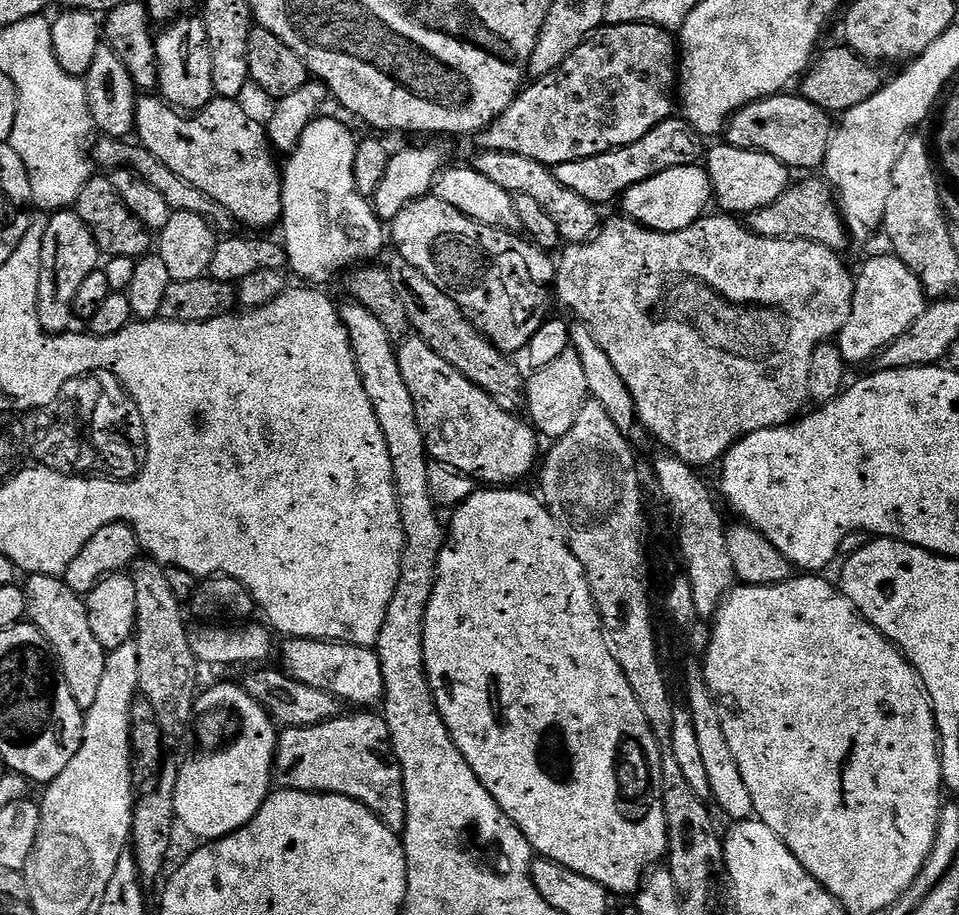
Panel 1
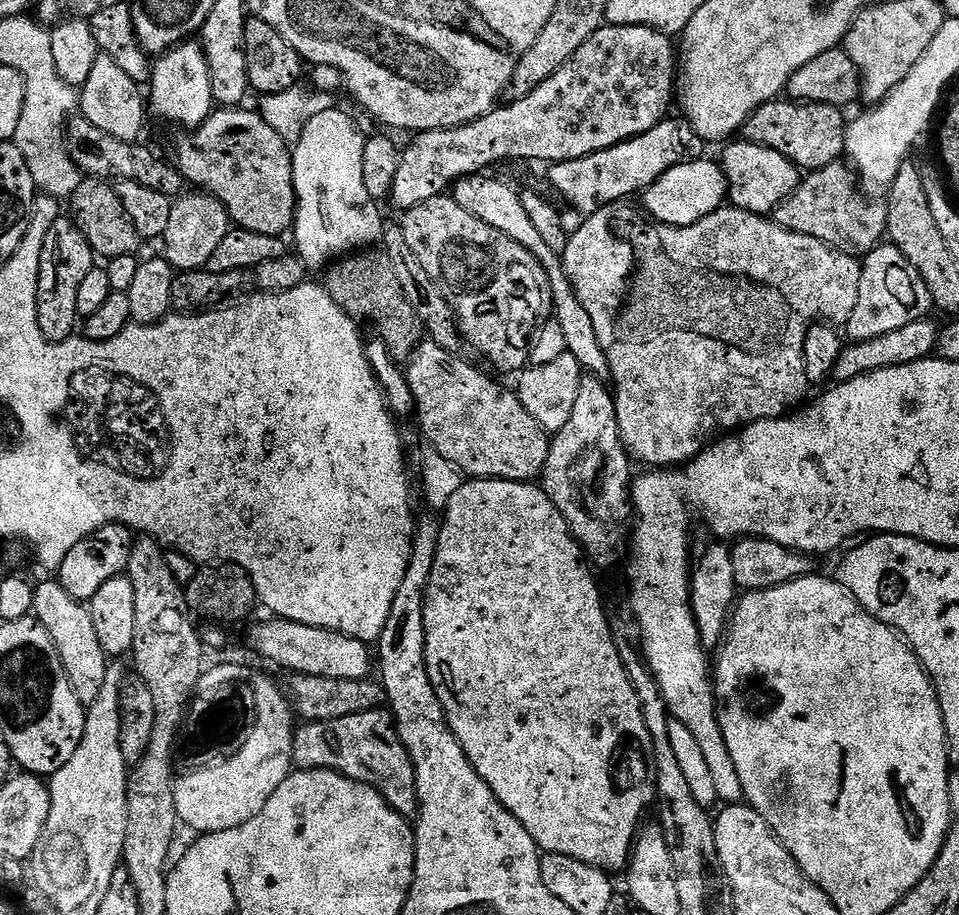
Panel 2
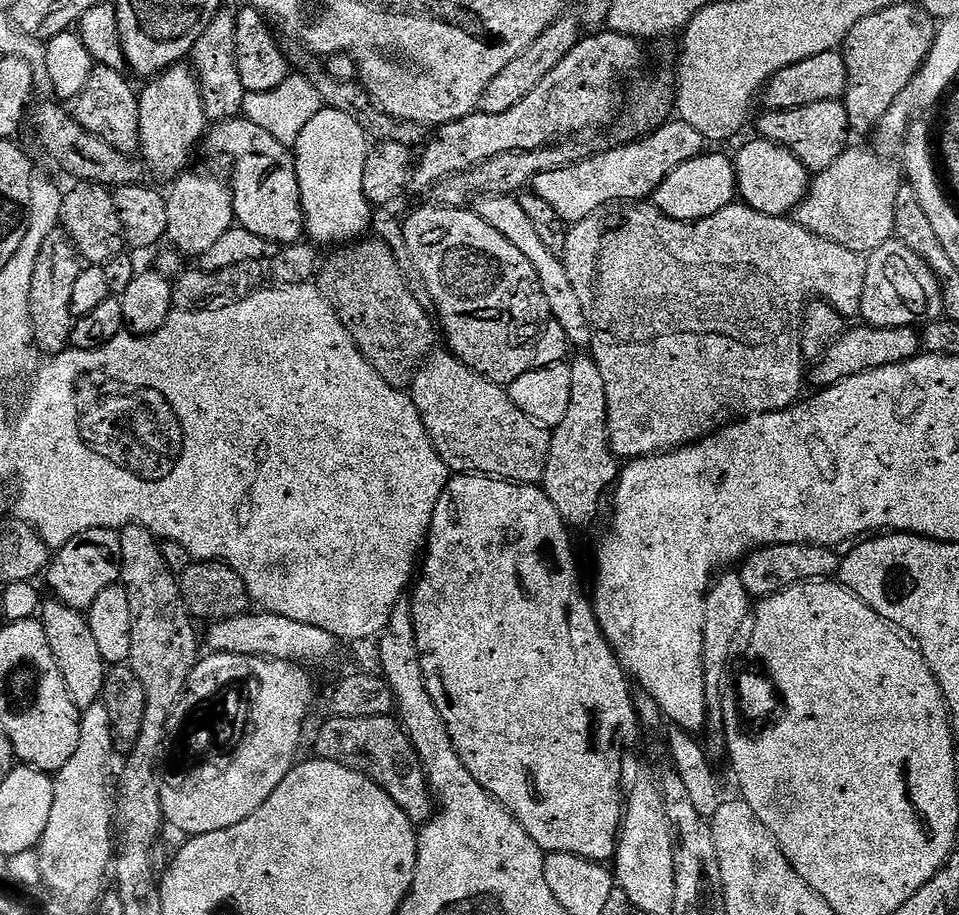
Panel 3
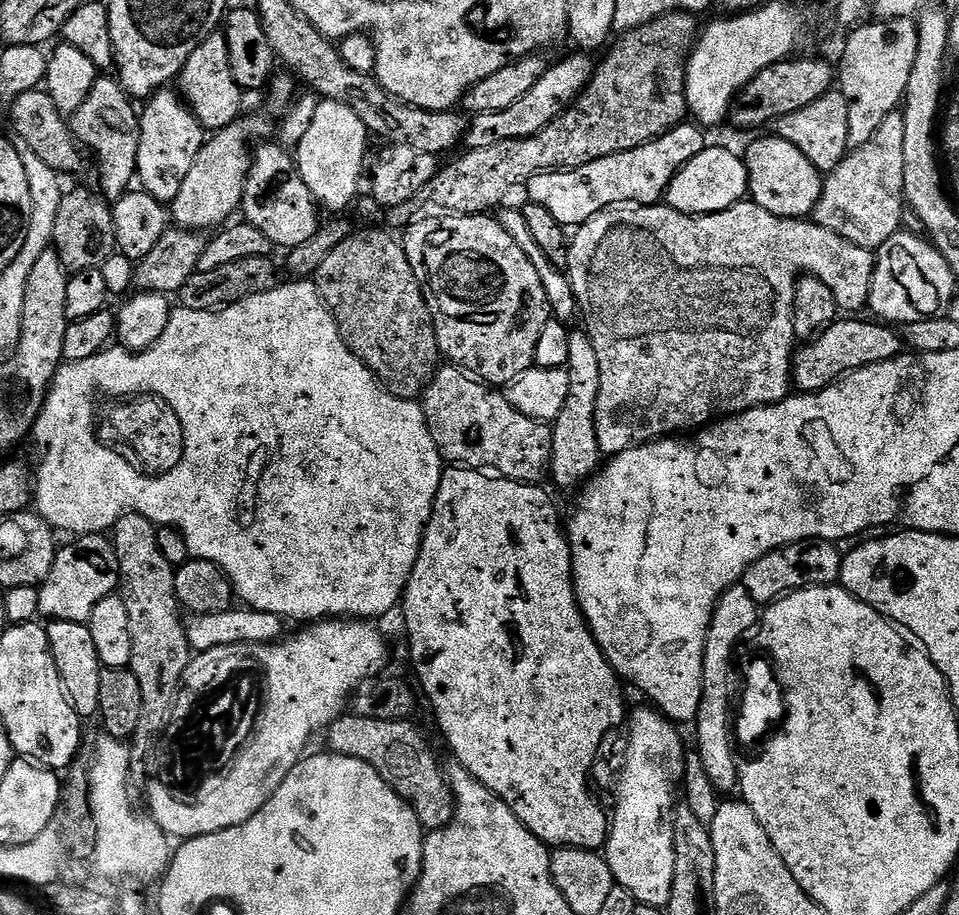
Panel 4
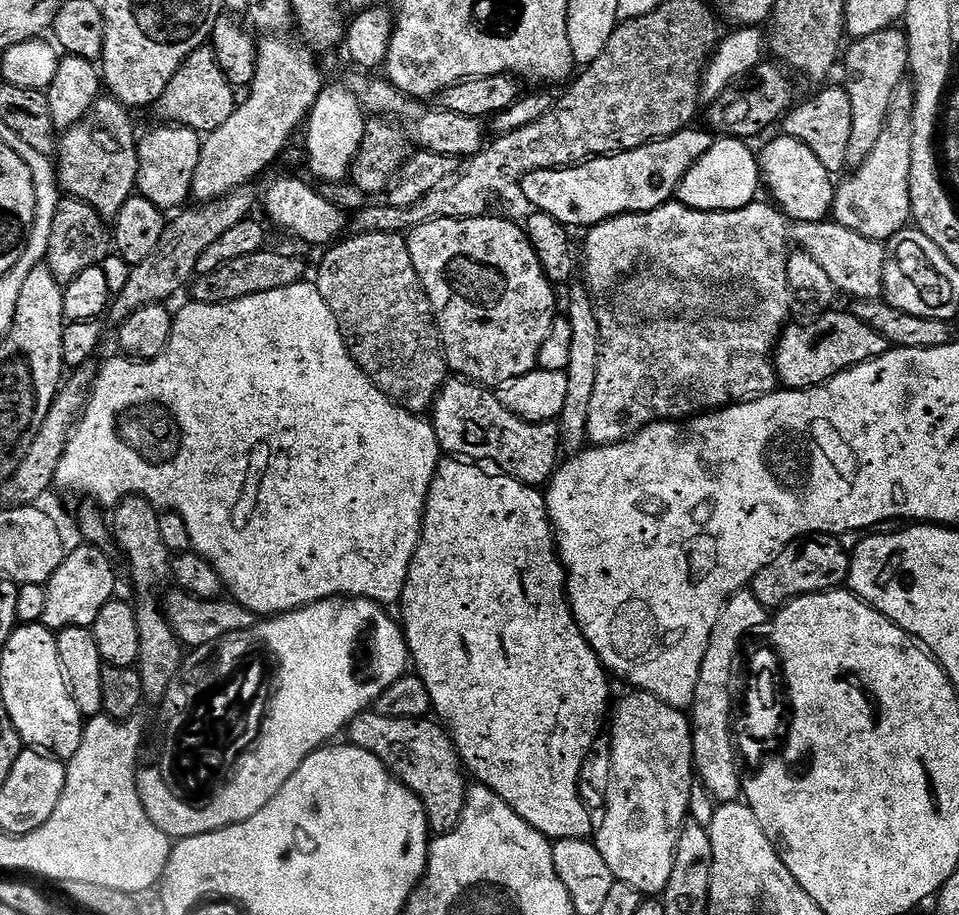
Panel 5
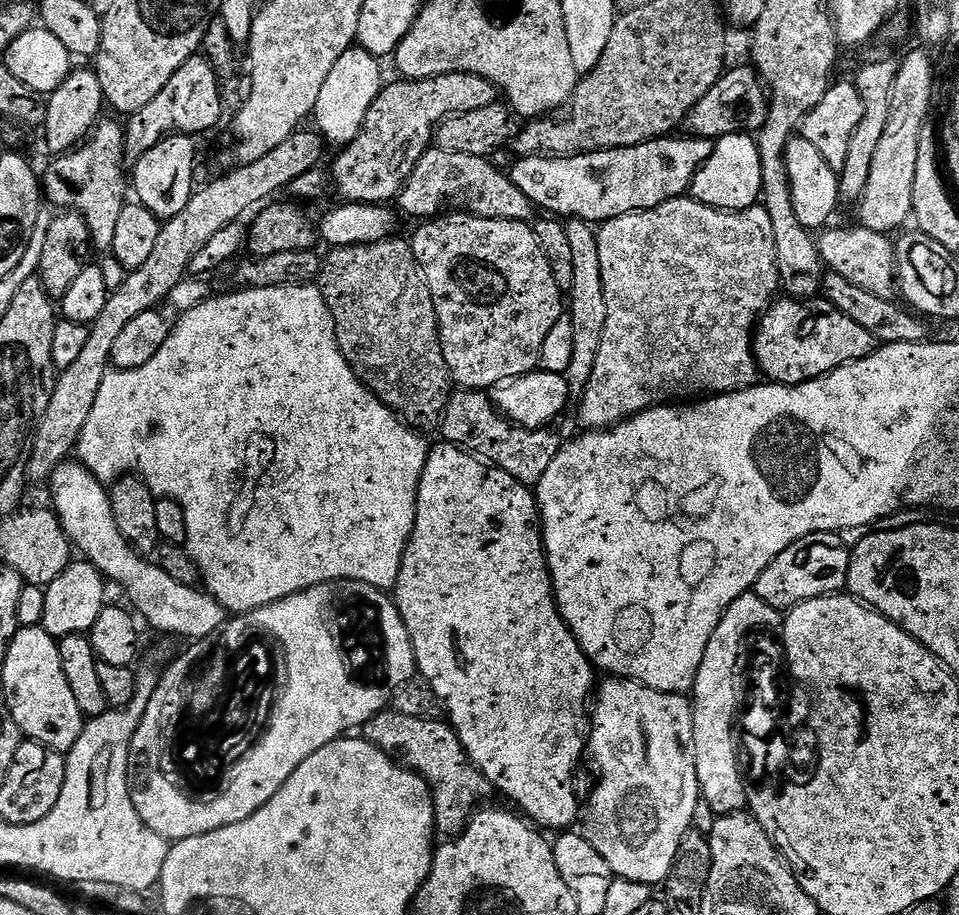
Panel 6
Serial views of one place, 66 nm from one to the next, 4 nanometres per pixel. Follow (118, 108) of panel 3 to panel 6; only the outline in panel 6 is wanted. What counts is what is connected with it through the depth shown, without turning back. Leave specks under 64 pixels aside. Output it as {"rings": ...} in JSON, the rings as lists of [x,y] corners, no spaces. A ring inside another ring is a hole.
{"rings":[[[108,118],[101,119],[83,144],[57,155],[53,160],[56,161],[42,172],[42,192],[47,203],[49,200],[56,210],[77,212],[86,218],[93,249],[100,254],[107,253],[114,242],[118,217],[122,215],[130,196],[126,168],[124,172],[124,124]]]}

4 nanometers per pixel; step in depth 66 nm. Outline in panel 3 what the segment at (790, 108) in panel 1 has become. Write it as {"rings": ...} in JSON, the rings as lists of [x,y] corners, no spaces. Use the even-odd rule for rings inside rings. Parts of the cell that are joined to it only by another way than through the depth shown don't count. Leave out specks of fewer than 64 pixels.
{"rings":[[[843,99],[814,102],[810,106],[798,106],[777,112],[765,111],[763,115],[756,124],[760,131],[757,132],[759,139],[769,140],[790,150],[790,154],[794,154],[794,158],[798,158],[798,162],[802,162],[802,166],[809,173],[815,174],[826,170],[826,166],[834,166],[844,149],[849,147],[850,133]]]}

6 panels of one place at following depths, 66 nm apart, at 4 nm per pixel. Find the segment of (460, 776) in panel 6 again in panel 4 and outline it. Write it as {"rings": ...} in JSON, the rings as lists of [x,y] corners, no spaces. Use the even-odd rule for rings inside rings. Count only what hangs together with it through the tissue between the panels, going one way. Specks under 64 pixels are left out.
{"rings":[[[345,714],[328,725],[327,747],[337,756],[358,758],[374,766],[380,777],[412,807],[414,814],[418,814],[422,827],[428,832],[436,832],[452,821],[456,800],[448,787],[445,769],[436,765],[436,756],[427,738],[414,725],[413,721],[379,720]]]}

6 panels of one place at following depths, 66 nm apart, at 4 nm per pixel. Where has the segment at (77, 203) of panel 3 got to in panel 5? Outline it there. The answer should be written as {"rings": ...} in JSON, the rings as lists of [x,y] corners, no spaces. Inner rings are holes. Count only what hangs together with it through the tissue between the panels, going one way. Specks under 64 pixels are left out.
{"rings":[[[68,196],[61,199],[54,210],[54,226],[50,226],[50,246],[48,247],[47,266],[54,278],[62,285],[74,282],[82,270],[90,270],[103,265],[104,260],[113,251],[114,236],[109,225],[86,202]]]}

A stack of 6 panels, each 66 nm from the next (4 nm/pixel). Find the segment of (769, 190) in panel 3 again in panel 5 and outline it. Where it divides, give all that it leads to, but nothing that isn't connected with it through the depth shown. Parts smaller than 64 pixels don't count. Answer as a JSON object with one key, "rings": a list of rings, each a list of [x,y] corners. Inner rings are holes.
{"rings":[[[783,134],[777,136],[777,140],[770,141],[765,146],[764,153],[761,151],[758,156],[762,180],[766,188],[772,191],[771,199],[775,207],[798,224],[827,221],[836,197],[833,173],[828,172],[822,162],[818,162],[818,157],[810,151],[810,146],[802,146],[798,138]]]}

